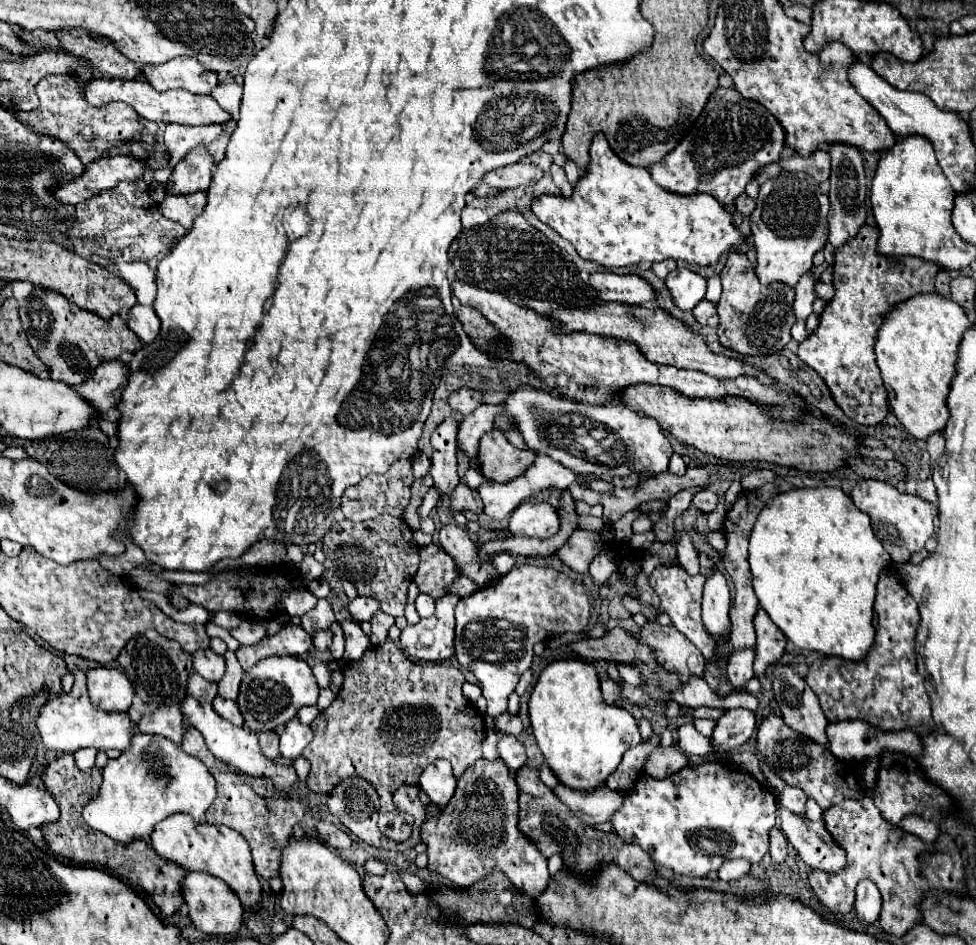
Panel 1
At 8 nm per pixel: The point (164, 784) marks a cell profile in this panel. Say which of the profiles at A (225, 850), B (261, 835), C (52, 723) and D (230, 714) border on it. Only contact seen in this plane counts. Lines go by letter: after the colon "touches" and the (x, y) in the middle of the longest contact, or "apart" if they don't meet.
A: touches (170, 816)
B: touches (208, 771)
C: touches (131, 742)
D: apart

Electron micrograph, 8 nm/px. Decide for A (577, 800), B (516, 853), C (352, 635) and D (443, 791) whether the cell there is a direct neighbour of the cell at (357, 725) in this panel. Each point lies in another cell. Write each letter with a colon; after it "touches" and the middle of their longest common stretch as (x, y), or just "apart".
A: apart
B: touches (470, 766)
C: touches (359, 658)
D: touches (436, 760)

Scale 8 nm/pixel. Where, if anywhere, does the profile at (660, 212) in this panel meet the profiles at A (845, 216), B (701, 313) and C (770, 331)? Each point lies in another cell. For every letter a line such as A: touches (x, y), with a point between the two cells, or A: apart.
A: apart
B: apart
C: touches (736, 252)

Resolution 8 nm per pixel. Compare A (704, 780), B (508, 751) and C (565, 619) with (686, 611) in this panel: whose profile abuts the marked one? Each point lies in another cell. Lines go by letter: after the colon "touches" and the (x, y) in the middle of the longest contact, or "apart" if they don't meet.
A: apart
B: apart
C: apart

